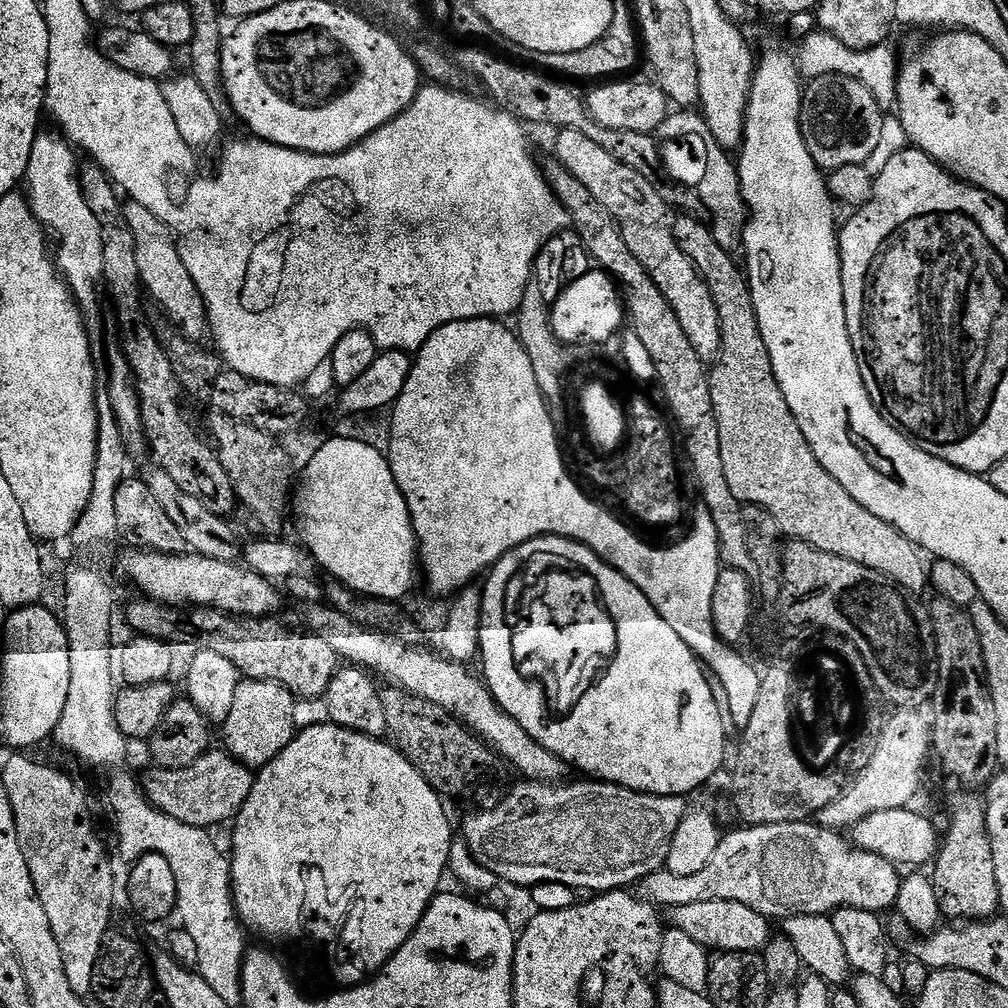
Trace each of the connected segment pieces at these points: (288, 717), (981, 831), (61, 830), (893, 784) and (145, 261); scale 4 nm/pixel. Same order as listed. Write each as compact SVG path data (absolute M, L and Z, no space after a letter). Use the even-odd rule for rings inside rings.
M241 679L230 718L222 726L223 747L248 768L265 768L271 760L278 758L278 754L282 754L282 750L286 750L298 731L294 720L297 701L289 688L275 684L273 680Z
M956 790L946 803L952 816L952 825L943 837L934 857L936 869L930 872L938 906L945 917L964 916L969 921L986 920L1000 912L998 878L994 878L994 850L988 837L988 819L984 813L985 801L975 791Z
M12 754L12 757L4 764L2 779L6 782L6 794L12 803L14 818L16 819L16 829L22 850L28 859L30 874L34 878L36 893L40 896L42 906L46 906L46 918L50 918L50 926L54 930L54 938L58 938L58 948L62 950L62 960L66 962L66 976L70 978L70 986L74 991L83 997L87 997L93 991L92 983L96 977L96 963L100 961L100 953L103 952L106 937L109 935L108 927L112 924L112 903L116 900L116 872L112 869L112 860L108 857L108 848L100 841L100 836L96 833L96 828L92 825L92 808L88 805L88 796L67 776L64 772L59 772L56 768L51 768L48 764L39 764L36 760L31 760L28 754Z
M902 708L884 720L884 729L878 740L877 750L865 768L851 781L842 795L816 813L814 820L822 828L851 830L862 818L878 814L878 810L909 807L924 780L924 767L933 751L932 725L923 711ZM845 828L845 829L844 829Z
M138 203L124 204L126 226L130 226L130 234L134 234L134 242L138 246L138 270L142 274L145 293L157 304L159 311L167 316L179 331L197 342L203 341L210 332L208 307L204 304L204 293L201 285L190 278L190 270L186 270L186 262L181 245L175 236L156 216L155 211Z

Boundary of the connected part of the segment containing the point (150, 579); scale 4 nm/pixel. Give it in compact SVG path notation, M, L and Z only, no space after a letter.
M136 550L133 556L124 556L120 560L120 568L124 576L132 580L141 597L157 600L159 604L169 606L195 606L198 608L216 608L219 612L226 612L229 616L262 616L272 618L277 615L280 608L280 592L273 581L262 578L251 568L241 566L230 560L206 558L195 554L181 554L169 556L167 552L154 552L151 550Z

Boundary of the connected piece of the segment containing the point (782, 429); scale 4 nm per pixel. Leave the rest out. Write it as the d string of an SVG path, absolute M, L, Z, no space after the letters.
M676 216L672 225L672 233L675 234L680 248L692 260L694 265L703 276L706 286L710 290L710 294L714 298L714 304L718 306L718 316L720 318L720 325L722 326L722 346L720 347L720 354L718 362L713 363L710 368L710 375L708 377L708 389L712 395L712 405L714 406L714 414L718 422L718 442L722 446L722 466L726 469L726 482L730 485L730 491L733 492L734 498L740 500L741 505L757 504L759 508L764 508L770 514L774 514L774 518L778 522L781 532L785 537L792 540L801 540L810 546L814 546L818 550L822 550L826 554L834 554L838 558L846 558L850 562L858 562L862 566L866 566L870 570L874 570L883 576L889 576L894 583L900 585L905 592L909 594L920 594L920 591L930 584L930 572L924 564L920 561L922 557L921 549L917 548L915 544L911 544L906 537L903 536L899 530L892 524L882 522L882 518L878 518L874 514L870 514L870 510L866 510L866 506L862 506L854 498L850 498L850 494L846 494L846 490L840 485L838 481L831 476L830 473L822 466L822 462L818 462L818 458L814 458L814 450L810 450L810 442L806 442L806 434L802 434L802 430L798 426L798 422L794 418L794 414L790 414L790 406L786 406L786 398L782 394L782 386L778 386L778 378L774 374L774 366L770 354L766 350L766 342L762 338L762 330L758 324L758 314L754 310L754 298L752 291L748 289L748 277L743 271L736 269L734 261L728 257L729 249L725 245L719 244L716 241L716 233L712 231L707 223L704 224L700 220L695 220L692 216Z

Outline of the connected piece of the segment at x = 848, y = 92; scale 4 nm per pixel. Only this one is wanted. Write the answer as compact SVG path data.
M820 76L817 80L808 80L803 89L800 100L800 133L806 142L806 150L810 150L810 158L814 158L821 170L863 165L878 146L884 118L885 113L881 112L874 94L870 94L870 90L866 90L866 86L855 76Z

